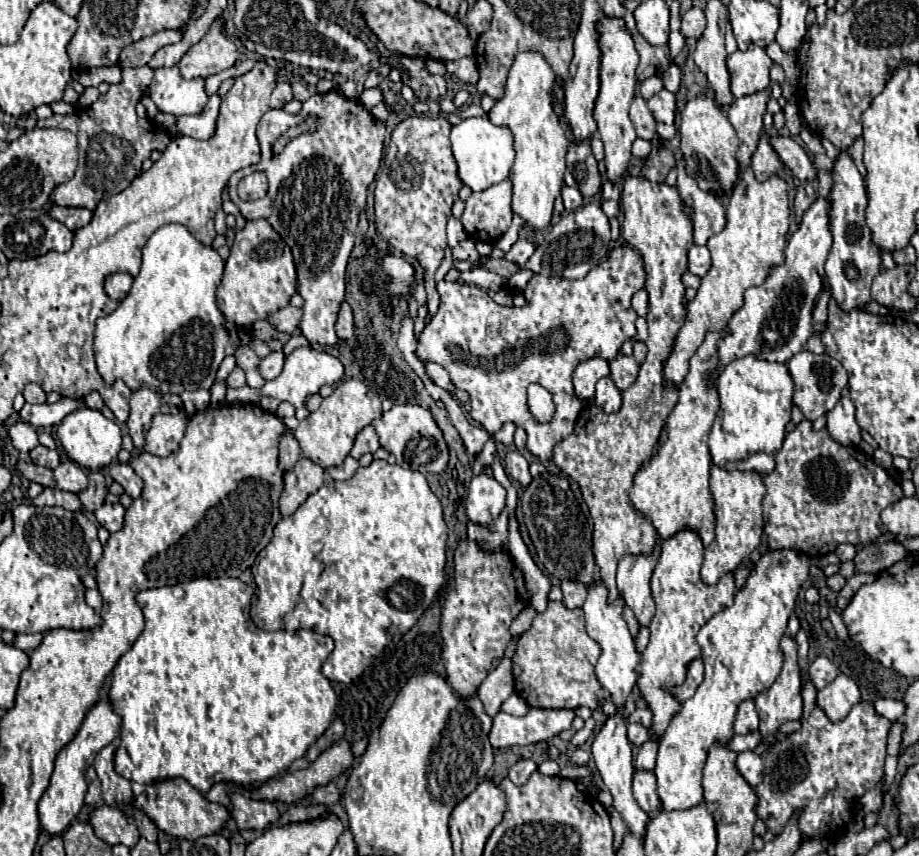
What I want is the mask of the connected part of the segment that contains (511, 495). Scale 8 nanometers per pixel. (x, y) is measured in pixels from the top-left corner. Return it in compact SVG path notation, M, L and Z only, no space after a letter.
M496 453L491 466L494 478L502 484L506 490L506 505L504 511L492 526L480 526L474 522L468 522L468 538L480 542L488 550L502 550L508 546L508 522L510 516L515 514L518 503L517 490L505 472L499 455Z

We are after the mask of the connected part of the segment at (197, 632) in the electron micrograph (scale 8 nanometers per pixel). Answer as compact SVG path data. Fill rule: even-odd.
M198 578L190 582L182 582L176 586L164 586L164 588L152 588L142 590L136 594L136 602L144 614L146 628L138 636L138 640L132 644L132 648L118 660L114 666L110 678L108 678L108 698L114 708L114 714L122 718L120 728L120 746L116 748L114 766L116 772L132 782L150 784L166 778L184 778L188 780L196 790L206 794L212 784L216 782L232 782L232 784L262 784L274 776L278 776L282 770L286 770L294 760L302 758L306 750L324 734L324 730L334 720L334 708L336 708L336 694L328 682L328 678L322 674L322 662L332 652L334 644L330 636L322 636L318 632L310 630L280 630L280 632L264 632L254 626L250 620L250 602L252 602L254 588L244 584L238 578Z

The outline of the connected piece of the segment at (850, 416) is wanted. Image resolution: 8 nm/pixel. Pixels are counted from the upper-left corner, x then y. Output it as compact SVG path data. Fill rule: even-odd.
M842 396L834 410L828 412L826 430L834 442L856 448L862 442L862 430L854 418L854 404L848 396Z

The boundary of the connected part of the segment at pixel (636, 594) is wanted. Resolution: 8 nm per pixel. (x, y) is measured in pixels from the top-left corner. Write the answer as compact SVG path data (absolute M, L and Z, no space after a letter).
M656 536L656 546L650 554L626 554L618 564L618 590L642 626L650 624L656 610L650 592L650 578L660 558L660 548L662 538Z

